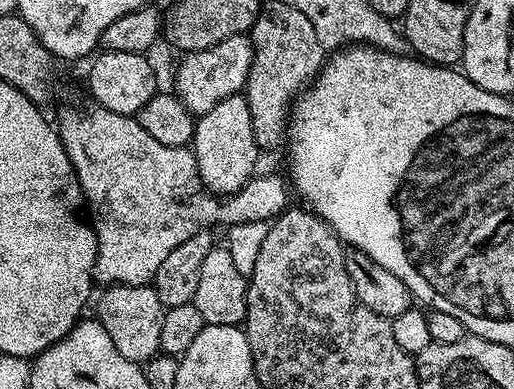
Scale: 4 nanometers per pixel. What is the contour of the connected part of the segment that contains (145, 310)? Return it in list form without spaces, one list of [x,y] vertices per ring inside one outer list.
[[[112,284],[102,289],[99,305],[94,315],[105,326],[109,338],[113,338],[113,346],[118,352],[136,362],[146,362],[159,352],[161,342],[161,322],[165,311],[161,298],[157,298],[154,287],[142,284],[129,286],[128,284]]]

